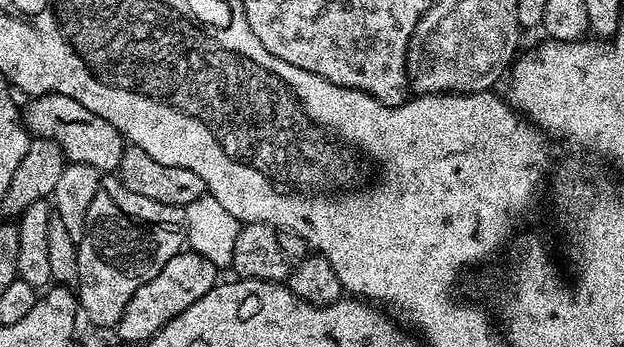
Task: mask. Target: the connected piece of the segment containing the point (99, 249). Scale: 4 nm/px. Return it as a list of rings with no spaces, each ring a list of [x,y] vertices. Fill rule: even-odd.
[[[105,176],[99,192],[87,208],[85,235],[77,244],[79,252],[79,276],[76,295],[79,310],[97,326],[116,327],[123,316],[131,296],[147,284],[171,260],[182,253],[186,245],[185,212],[182,207],[159,204],[159,200],[147,200],[131,192],[121,183],[120,177]]]

